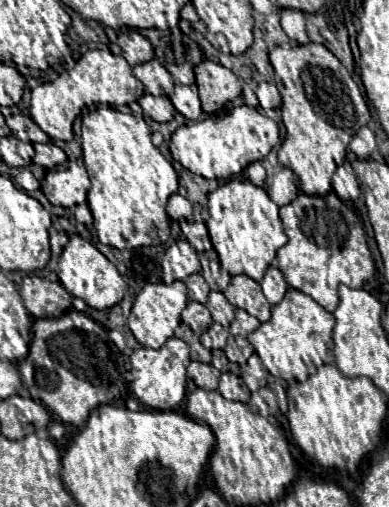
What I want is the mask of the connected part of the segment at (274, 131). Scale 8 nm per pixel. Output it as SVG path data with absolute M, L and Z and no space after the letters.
M240 105L220 113L218 117L210 115L198 123L178 127L170 139L170 153L174 161L196 175L206 179L228 179L232 175L240 175L252 161L264 159L270 149L280 143L280 130L275 121L252 107Z

